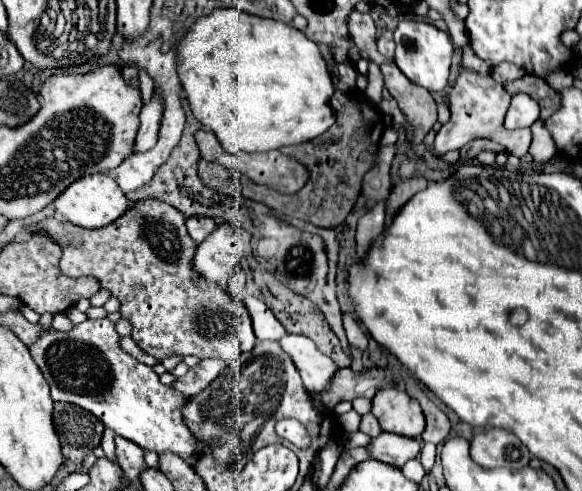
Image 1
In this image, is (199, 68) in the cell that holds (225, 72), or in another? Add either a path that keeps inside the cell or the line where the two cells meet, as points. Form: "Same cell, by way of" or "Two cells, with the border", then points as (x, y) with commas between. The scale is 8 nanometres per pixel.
Same cell, by way of (212, 69)

